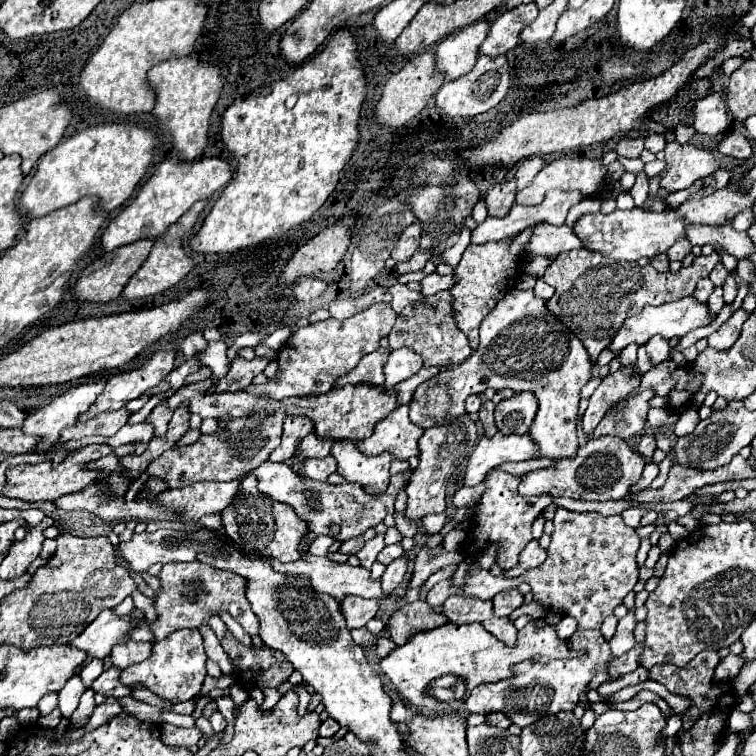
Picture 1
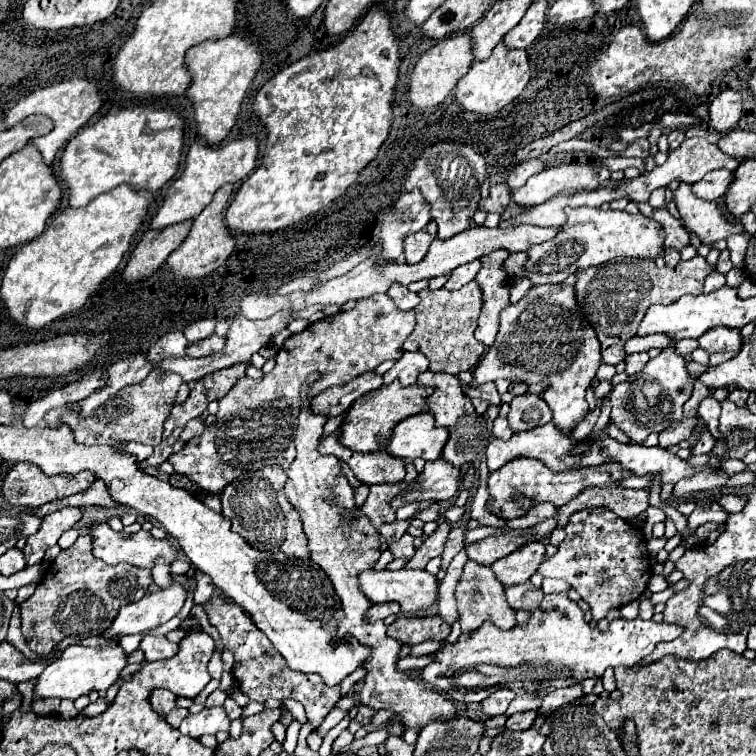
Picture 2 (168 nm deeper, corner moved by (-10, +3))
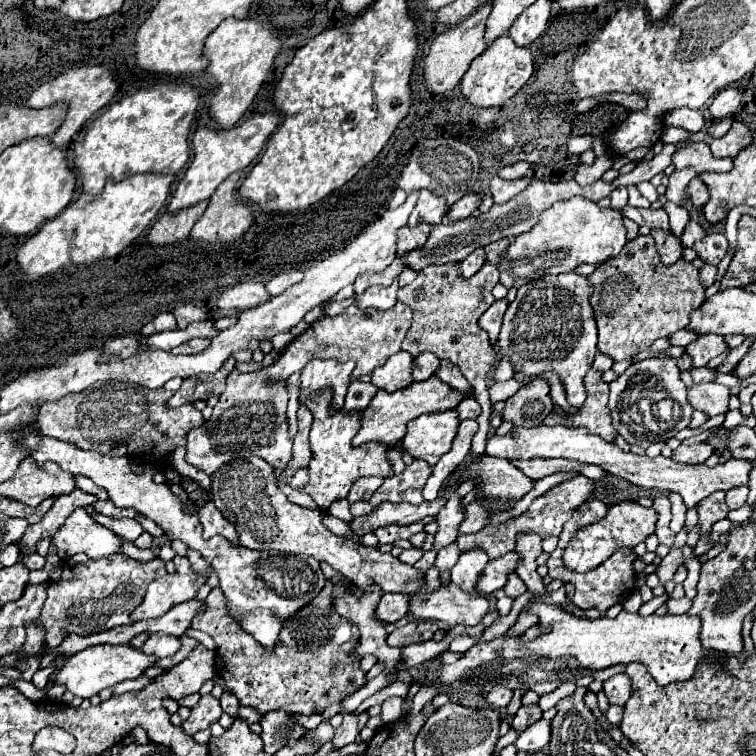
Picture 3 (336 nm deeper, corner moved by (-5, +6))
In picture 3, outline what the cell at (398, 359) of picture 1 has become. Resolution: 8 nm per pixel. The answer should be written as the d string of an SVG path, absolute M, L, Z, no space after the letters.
M399 351L391 355L383 367L377 367L371 373L371 383L387 393L405 389L407 385L413 383L411 365L413 365L413 355L407 351Z

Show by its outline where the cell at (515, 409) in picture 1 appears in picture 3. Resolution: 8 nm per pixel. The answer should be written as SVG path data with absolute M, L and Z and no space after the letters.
M535 379L505 401L503 419L511 421L515 427L537 427L551 411L553 403L549 397L549 381Z

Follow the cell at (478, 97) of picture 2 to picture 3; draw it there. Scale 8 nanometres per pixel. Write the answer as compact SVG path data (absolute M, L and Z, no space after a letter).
M501 35L495 39L487 51L477 57L465 77L461 79L461 89L463 95L477 107L495 107L511 99L533 75L533 57L529 47L519 47L511 41L509 35Z

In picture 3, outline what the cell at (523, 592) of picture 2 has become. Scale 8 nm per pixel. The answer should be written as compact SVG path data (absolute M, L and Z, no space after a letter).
M511 573L509 579L507 579L507 585L503 587L505 593L511 597L511 599L517 599L519 595L523 595L527 591L527 587L523 585L523 581L517 577L517 573Z

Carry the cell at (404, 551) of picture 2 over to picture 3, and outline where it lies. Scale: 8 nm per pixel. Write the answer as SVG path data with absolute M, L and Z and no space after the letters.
M415 521L411 525L395 525L395 523L391 523L391 525L375 529L373 533L377 535L379 543L395 543L397 539L409 539L411 535L421 533L423 527L425 527L423 521Z

